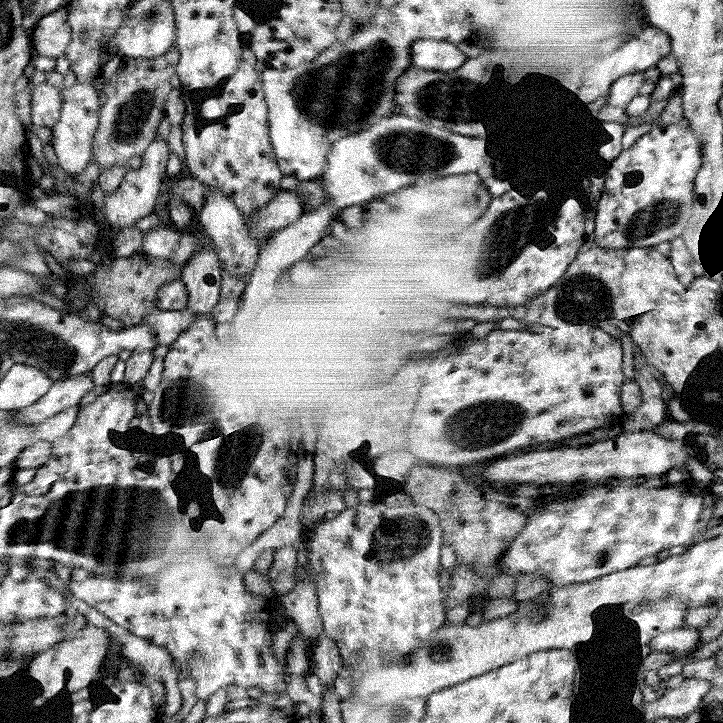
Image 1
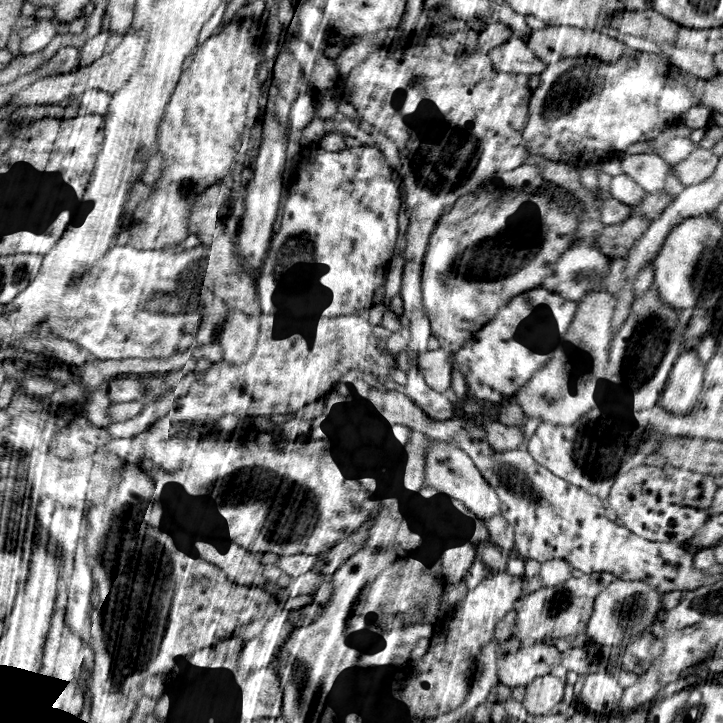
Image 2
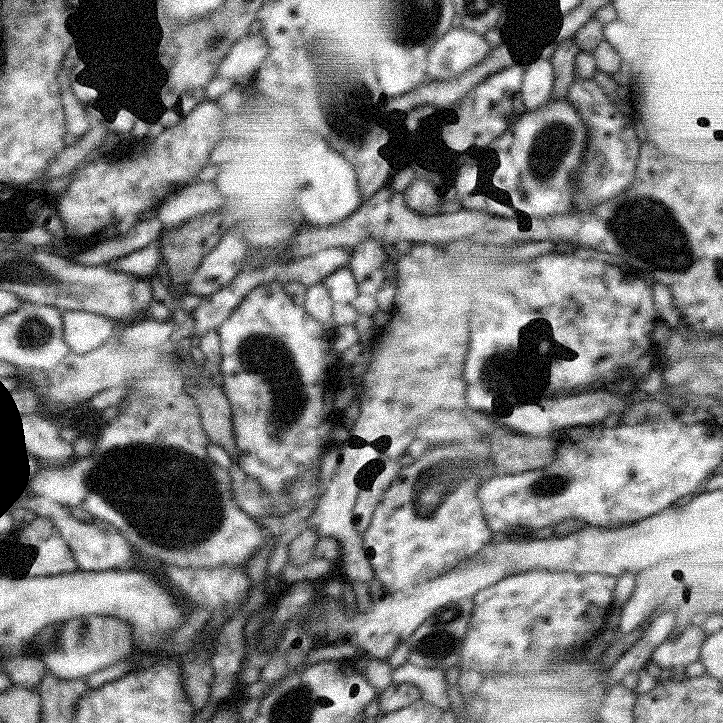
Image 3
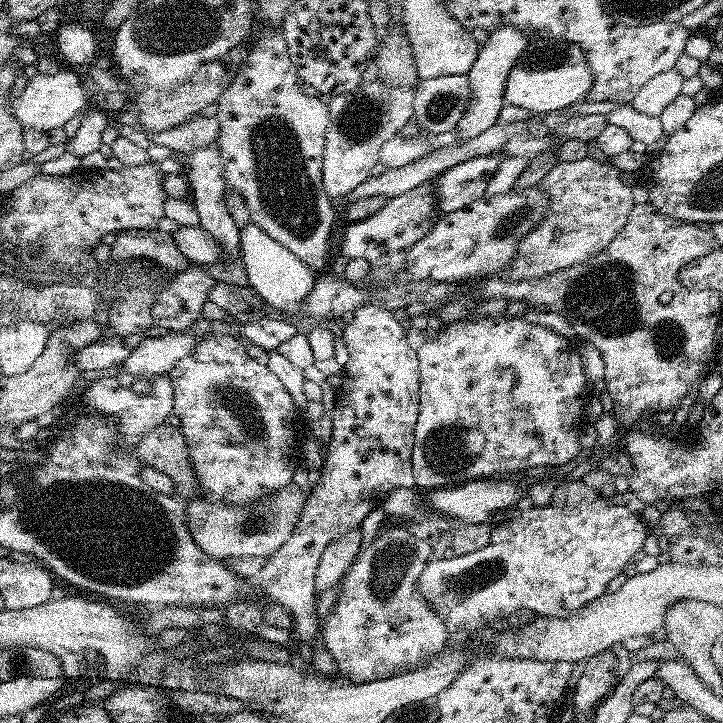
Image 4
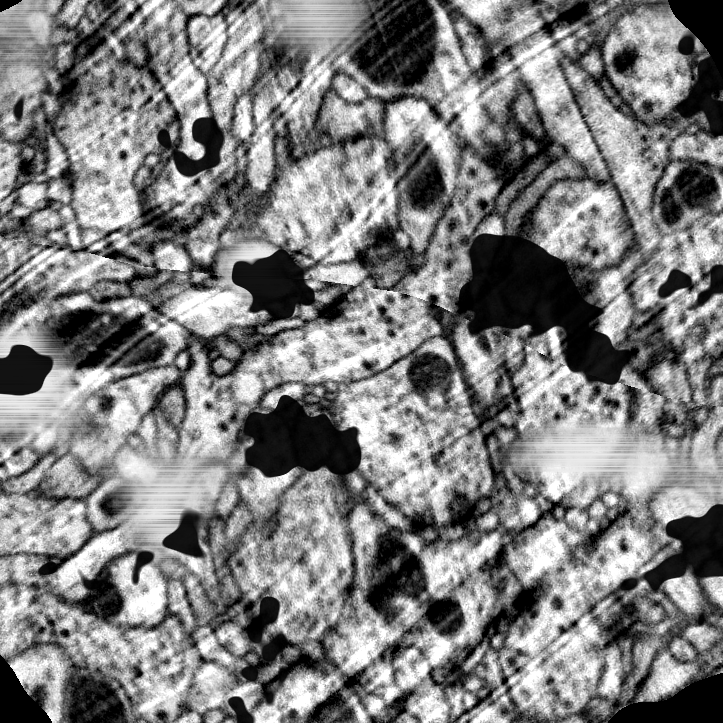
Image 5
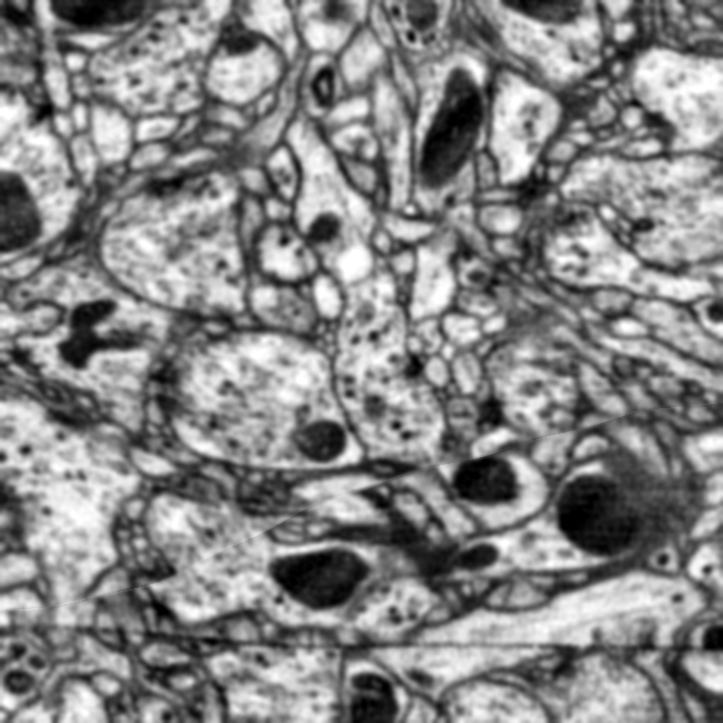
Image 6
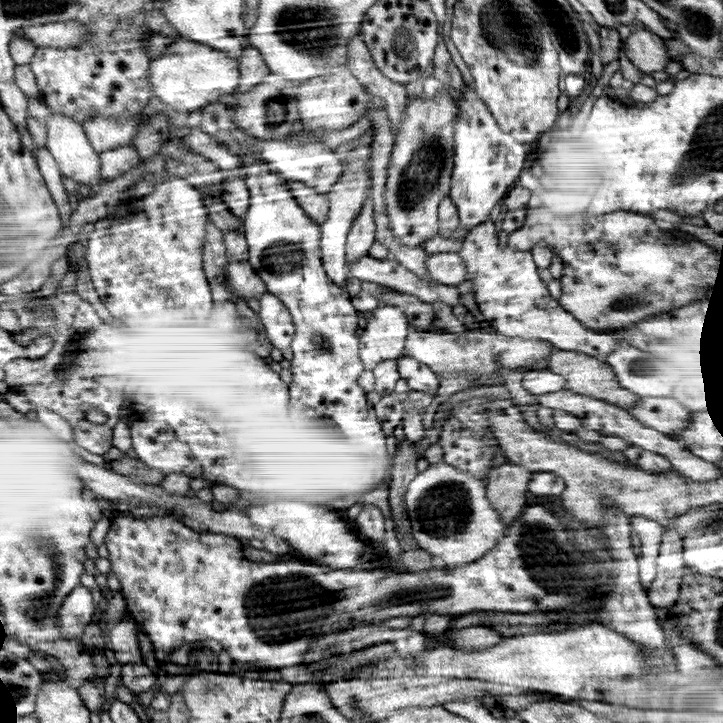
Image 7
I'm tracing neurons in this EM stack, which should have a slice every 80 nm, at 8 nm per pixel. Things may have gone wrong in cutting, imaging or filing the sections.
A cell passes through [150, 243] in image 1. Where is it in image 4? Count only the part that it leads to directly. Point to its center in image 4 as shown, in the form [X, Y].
[197, 245]

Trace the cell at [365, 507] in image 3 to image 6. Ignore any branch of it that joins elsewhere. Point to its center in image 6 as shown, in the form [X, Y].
[407, 505]

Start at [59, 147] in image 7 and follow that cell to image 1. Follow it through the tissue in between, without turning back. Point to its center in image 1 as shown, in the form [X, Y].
[625, 88]

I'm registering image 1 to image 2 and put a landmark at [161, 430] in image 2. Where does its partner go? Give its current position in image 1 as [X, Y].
[247, 530]

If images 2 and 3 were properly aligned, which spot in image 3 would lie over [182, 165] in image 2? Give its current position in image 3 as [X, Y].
[577, 493]

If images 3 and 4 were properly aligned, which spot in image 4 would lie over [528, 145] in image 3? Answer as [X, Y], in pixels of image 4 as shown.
[488, 219]

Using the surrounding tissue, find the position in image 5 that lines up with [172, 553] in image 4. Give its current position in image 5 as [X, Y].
[415, 66]

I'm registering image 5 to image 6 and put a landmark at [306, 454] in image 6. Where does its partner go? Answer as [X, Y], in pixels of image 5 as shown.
[447, 385]

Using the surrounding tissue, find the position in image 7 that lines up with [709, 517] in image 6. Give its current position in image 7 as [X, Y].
[674, 576]

